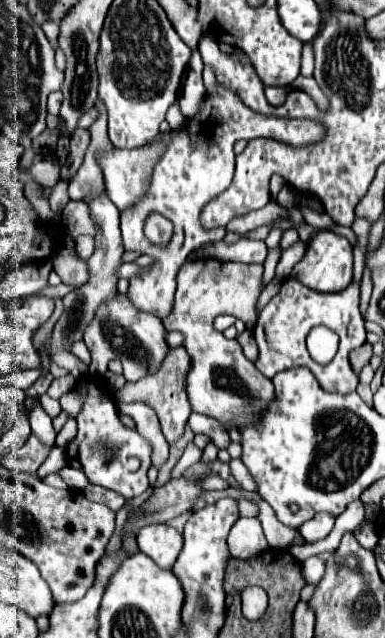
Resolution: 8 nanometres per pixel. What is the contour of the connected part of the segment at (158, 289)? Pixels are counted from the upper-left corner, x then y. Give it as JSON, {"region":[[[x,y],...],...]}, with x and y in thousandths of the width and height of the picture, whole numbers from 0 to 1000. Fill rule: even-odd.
{"region":[[[561,132],[551,147],[540,147],[530,154],[519,182],[509,188],[488,188],[488,194],[473,199],[465,208],[436,226],[436,235],[421,245],[421,251],[405,257],[379,310],[364,313],[343,329],[327,329],[312,339],[322,389],[364,392],[374,398],[405,401],[395,426],[348,433],[338,439],[338,451],[332,451],[327,464],[358,486],[400,492],[416,502],[447,486],[457,429],[462,429],[468,417],[483,411],[483,401],[514,389],[530,389],[535,382],[571,379],[587,367],[582,357],[556,357],[556,361],[525,357],[519,332],[556,307],[577,304],[608,279],[613,246],[605,237],[608,223],[623,216],[686,213],[686,216],[717,216],[717,219],[732,219],[732,223],[748,223],[764,229],[784,229],[784,226],[810,226],[826,216],[836,216],[842,201],[810,188],[732,188],[732,185],[712,185],[712,182],[665,179],[649,169],[639,169],[623,160],[623,154],[613,154],[608,144]],[[395,332],[421,335],[426,342],[436,342],[452,351],[452,370],[431,386],[405,386],[374,373],[374,345]]]}

